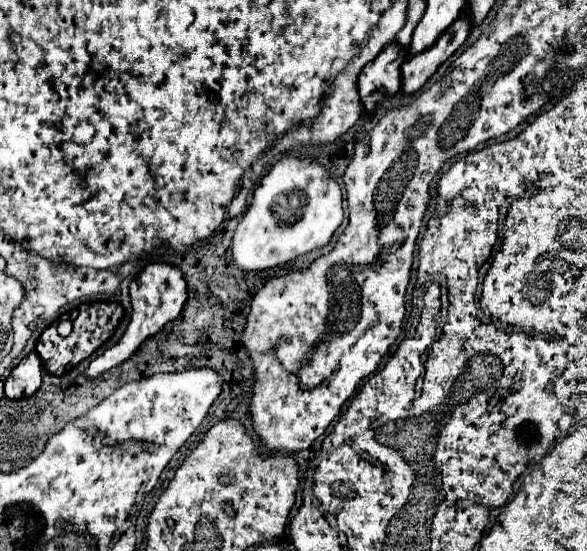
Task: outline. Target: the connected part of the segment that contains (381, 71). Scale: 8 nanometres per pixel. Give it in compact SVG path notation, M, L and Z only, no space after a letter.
M391 42L359 76L359 94L365 112L373 112L375 104L387 94L401 90L401 64L407 60L407 48Z

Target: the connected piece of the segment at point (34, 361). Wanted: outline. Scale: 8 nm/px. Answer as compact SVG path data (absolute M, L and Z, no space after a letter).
M31 352L11 370L9 378L5 380L7 398L19 400L35 394L41 386L41 376L43 376L41 358L37 352Z

